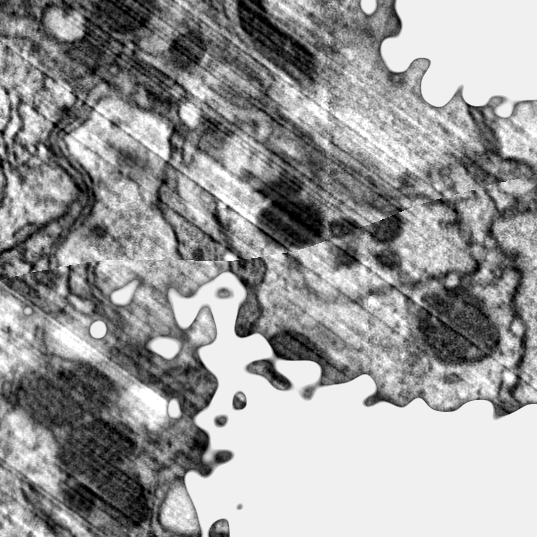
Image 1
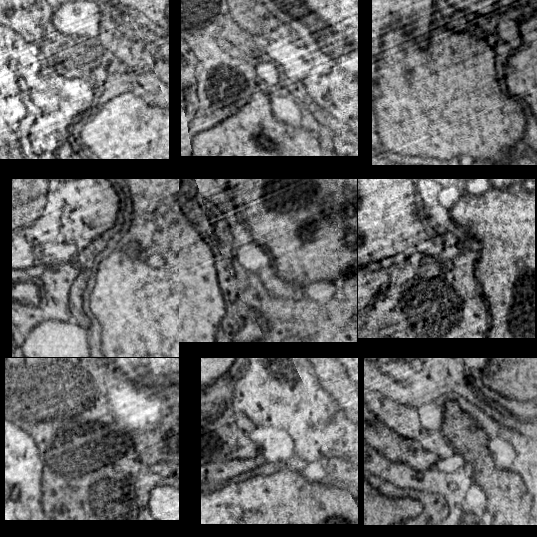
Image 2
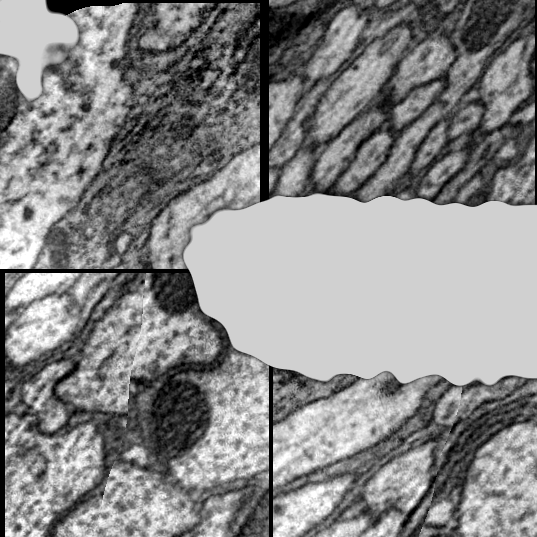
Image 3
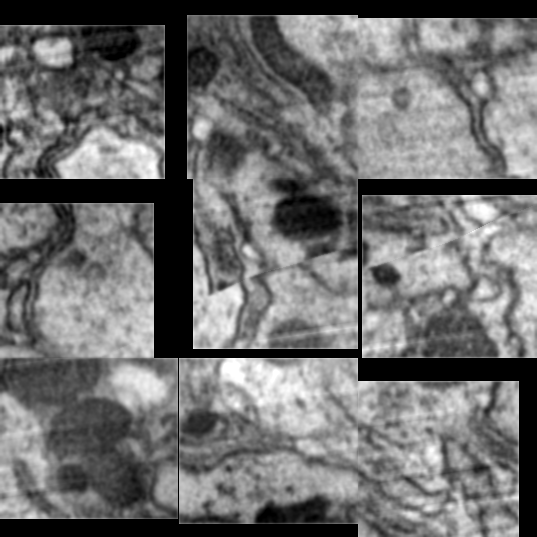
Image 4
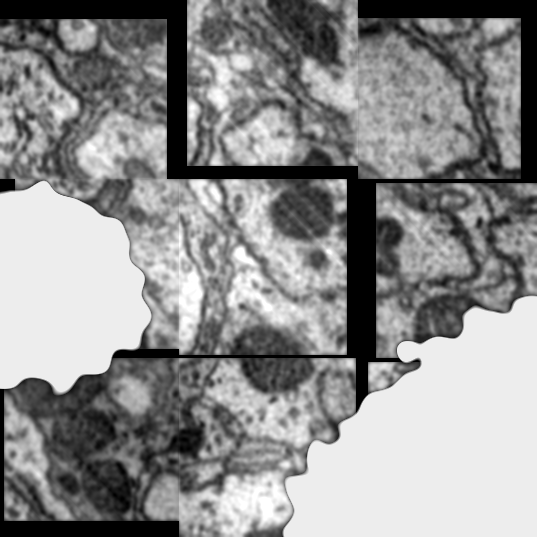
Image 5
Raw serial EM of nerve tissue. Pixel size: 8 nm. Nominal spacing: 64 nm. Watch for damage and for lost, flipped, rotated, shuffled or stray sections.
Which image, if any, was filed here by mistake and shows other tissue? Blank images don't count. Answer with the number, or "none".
3

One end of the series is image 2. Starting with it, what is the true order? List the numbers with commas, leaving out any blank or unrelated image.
2, 4, 1, 5

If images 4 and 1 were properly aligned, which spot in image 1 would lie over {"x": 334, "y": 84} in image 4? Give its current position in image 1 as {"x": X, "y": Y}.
{"x": 322, "y": 68}

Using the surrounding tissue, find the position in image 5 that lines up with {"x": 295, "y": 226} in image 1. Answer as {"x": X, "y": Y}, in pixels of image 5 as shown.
{"x": 303, "y": 217}

